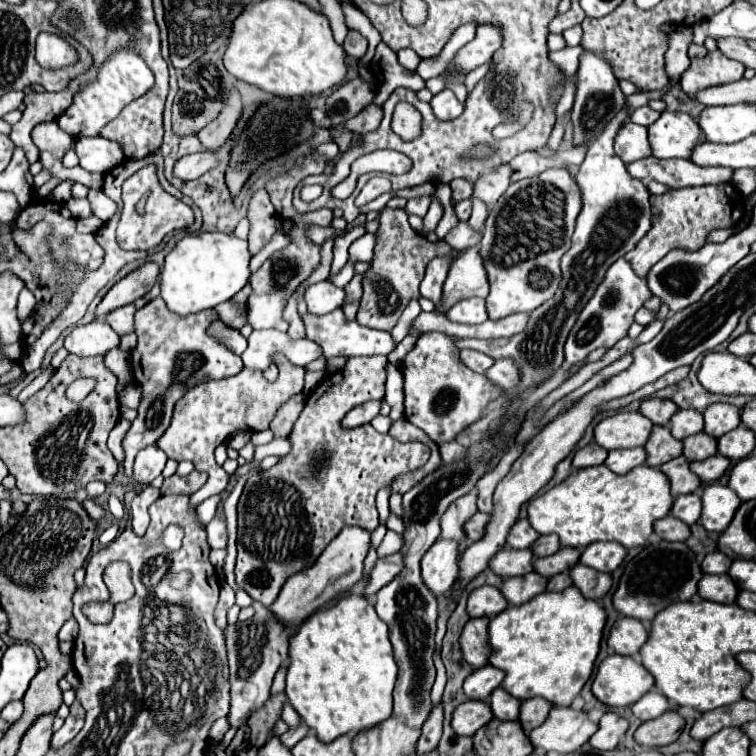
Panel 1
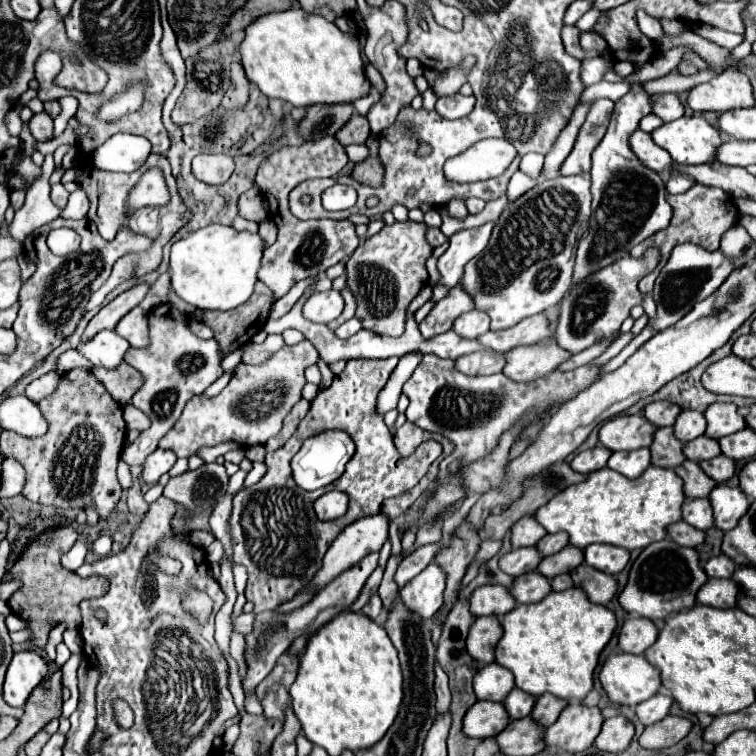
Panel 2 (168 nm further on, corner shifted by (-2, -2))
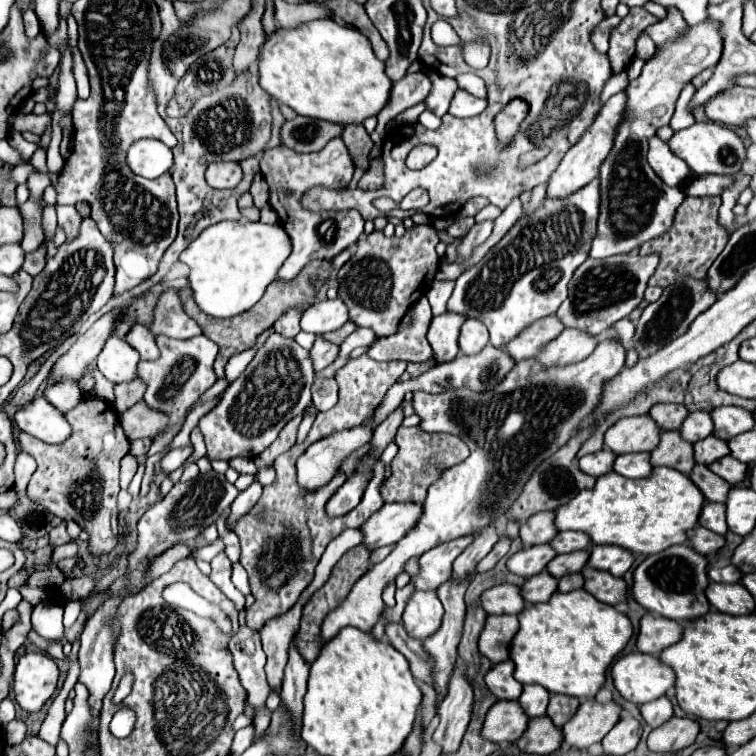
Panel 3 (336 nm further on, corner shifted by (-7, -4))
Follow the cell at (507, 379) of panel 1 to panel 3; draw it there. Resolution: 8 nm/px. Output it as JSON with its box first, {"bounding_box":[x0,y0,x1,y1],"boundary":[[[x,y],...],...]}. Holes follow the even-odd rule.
{"bounding_box":[536,328,600,366],"boundary":[[[566,328],[558,338],[548,344],[548,348],[542,350],[542,354],[536,356],[536,360],[542,366],[566,366],[568,362],[584,360],[588,354],[592,354],[598,342],[600,336],[592,336],[584,330]]]}

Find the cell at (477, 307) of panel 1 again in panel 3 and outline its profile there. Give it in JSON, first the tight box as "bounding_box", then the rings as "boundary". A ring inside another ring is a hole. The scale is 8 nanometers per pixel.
{"bounding_box":[460,318,488,354],"boundary":[[[468,318],[460,330],[460,350],[462,354],[478,354],[488,344],[488,328],[474,318]]]}

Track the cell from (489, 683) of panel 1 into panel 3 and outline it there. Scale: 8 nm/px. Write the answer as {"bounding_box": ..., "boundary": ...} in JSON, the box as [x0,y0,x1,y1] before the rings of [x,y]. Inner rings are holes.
{"bounding_box":[486,660,522,700],"boundary":[[[504,660],[496,664],[488,674],[486,674],[486,684],[488,688],[500,698],[500,700],[518,700],[522,694],[522,684],[514,678],[514,662]]]}

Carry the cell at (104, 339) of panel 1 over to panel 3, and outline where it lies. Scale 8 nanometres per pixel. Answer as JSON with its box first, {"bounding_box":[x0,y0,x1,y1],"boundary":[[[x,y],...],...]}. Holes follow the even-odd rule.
{"bounding_box":[96,338,140,384],"boundary":[[[108,338],[96,364],[98,370],[110,380],[112,384],[122,384],[138,378],[136,364],[140,360],[140,354],[132,350],[132,346],[120,338]]]}

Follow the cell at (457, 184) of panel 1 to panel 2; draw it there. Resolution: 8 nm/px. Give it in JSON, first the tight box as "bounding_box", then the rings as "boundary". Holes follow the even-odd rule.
{"bounding_box":[449,198,467,218],"boundary":[[[453,198],[449,204],[449,214],[455,216],[455,218],[465,218],[467,216],[467,206],[465,206],[465,200],[463,198]]]}

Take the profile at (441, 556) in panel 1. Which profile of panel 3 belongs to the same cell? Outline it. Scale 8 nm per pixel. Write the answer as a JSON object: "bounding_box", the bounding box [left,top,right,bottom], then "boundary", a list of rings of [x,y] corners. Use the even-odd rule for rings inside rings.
{"bounding_box":[402,590,444,640],"boundary":[[[416,590],[406,604],[406,610],[402,614],[402,624],[408,636],[416,640],[426,640],[440,628],[442,616],[444,616],[444,608],[436,592]]]}

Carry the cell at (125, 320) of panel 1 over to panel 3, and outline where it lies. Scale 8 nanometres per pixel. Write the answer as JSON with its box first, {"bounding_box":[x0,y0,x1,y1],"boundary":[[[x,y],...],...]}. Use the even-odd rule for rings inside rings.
{"bounding_box":[126,326,160,360],"boundary":[[[134,326],[130,332],[128,332],[128,338],[126,342],[138,350],[138,354],[142,356],[142,360],[156,360],[160,356],[158,352],[158,346],[156,346],[156,340],[154,336],[150,334],[150,330],[146,326]]]}

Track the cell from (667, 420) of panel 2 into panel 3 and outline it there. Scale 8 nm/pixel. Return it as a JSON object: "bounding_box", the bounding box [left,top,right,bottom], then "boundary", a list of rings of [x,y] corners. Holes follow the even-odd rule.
{"bounding_box":[650,404,688,430],"boundary":[[[656,404],[650,408],[650,416],[662,430],[680,430],[688,410],[684,404]]]}

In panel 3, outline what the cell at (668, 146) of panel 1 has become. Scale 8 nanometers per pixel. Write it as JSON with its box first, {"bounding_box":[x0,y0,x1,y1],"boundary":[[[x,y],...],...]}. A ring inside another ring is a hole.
{"bounding_box":[668,122,746,176],"boundary":[[[696,122],[694,126],[676,132],[670,138],[668,146],[698,176],[704,176],[704,174],[734,176],[734,174],[740,174],[742,164],[746,162],[746,148],[744,148],[742,140],[736,136],[736,132],[730,130],[730,128],[726,128],[726,126],[722,126],[722,124],[714,124],[714,122]]]}

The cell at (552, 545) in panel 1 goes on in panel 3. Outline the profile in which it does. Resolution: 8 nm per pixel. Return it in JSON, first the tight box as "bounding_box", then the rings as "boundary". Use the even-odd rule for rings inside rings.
{"bounding_box":[550,532,592,554],"boundary":[[[558,532],[558,536],[550,544],[558,554],[566,554],[574,550],[586,550],[592,540],[586,532]]]}

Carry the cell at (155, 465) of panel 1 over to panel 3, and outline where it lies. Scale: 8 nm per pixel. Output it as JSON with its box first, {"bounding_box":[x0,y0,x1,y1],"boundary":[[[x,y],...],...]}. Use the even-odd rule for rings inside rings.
{"bounding_box":[160,446,192,474],"boundary":[[[192,446],[176,448],[176,450],[170,450],[170,452],[160,460],[160,464],[162,464],[164,472],[170,474],[170,472],[174,472],[176,468],[180,468],[180,466],[186,462],[186,458],[188,458],[190,454],[192,454]]]}

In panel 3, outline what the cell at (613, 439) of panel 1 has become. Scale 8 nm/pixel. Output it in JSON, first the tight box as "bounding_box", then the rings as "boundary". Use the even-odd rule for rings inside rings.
{"bounding_box":[604,414,660,454],"boundary":[[[648,414],[620,418],[614,426],[608,428],[604,444],[614,454],[652,452],[660,444],[660,434],[660,426]]]}

